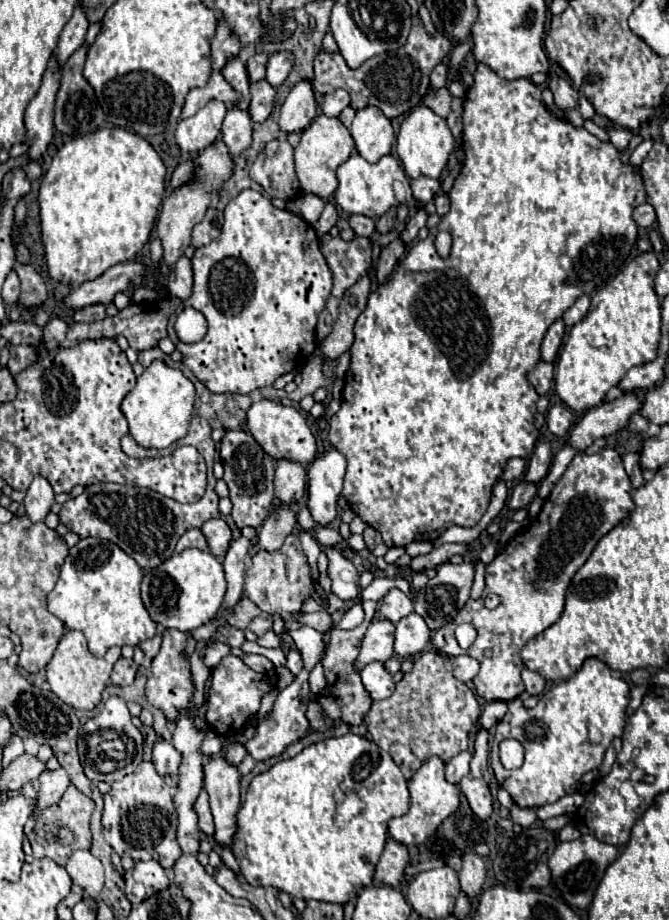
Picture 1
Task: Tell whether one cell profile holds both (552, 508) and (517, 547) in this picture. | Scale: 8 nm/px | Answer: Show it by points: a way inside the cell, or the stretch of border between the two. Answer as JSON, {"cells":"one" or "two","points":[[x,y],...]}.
{"cells":"one","points":[[544,517]]}

